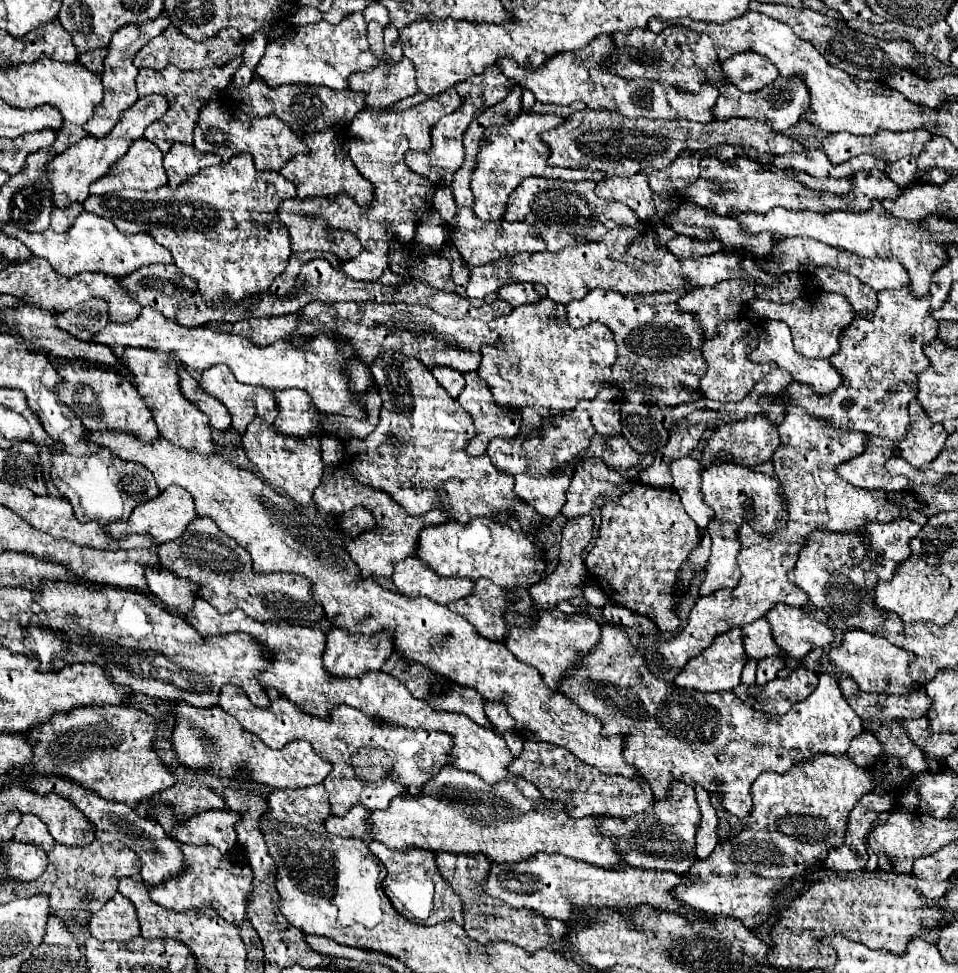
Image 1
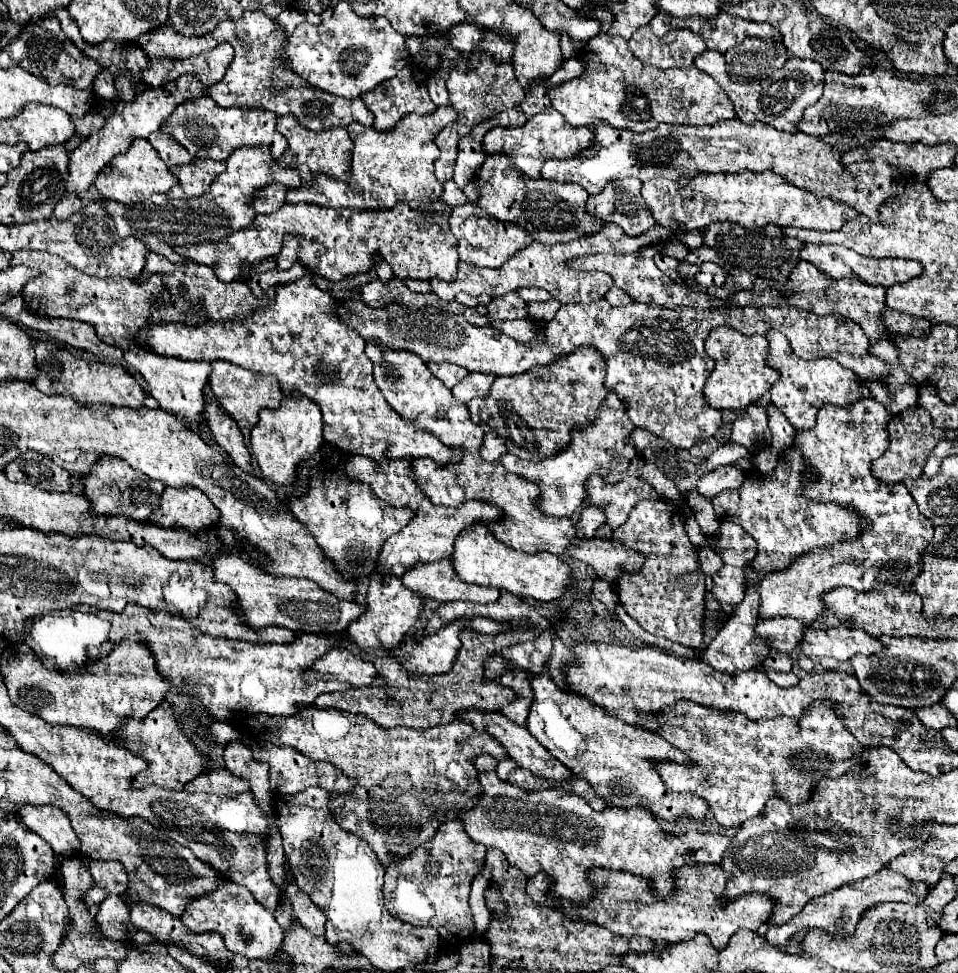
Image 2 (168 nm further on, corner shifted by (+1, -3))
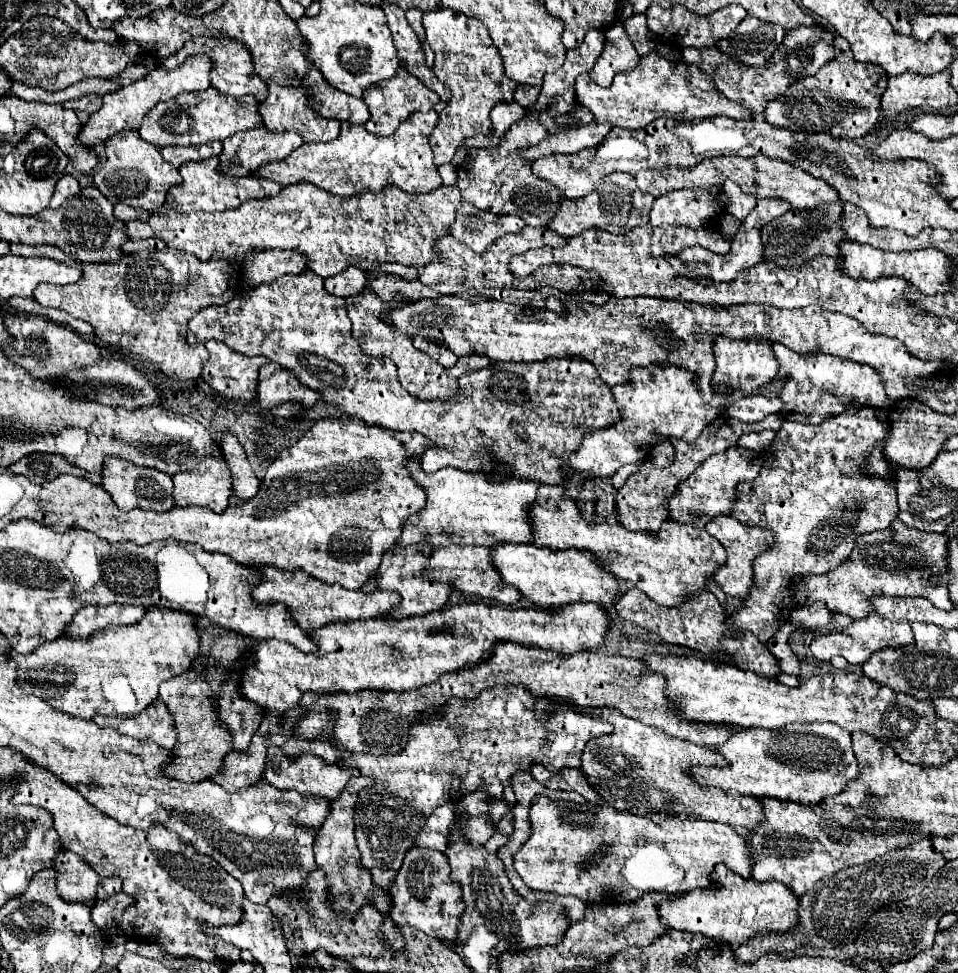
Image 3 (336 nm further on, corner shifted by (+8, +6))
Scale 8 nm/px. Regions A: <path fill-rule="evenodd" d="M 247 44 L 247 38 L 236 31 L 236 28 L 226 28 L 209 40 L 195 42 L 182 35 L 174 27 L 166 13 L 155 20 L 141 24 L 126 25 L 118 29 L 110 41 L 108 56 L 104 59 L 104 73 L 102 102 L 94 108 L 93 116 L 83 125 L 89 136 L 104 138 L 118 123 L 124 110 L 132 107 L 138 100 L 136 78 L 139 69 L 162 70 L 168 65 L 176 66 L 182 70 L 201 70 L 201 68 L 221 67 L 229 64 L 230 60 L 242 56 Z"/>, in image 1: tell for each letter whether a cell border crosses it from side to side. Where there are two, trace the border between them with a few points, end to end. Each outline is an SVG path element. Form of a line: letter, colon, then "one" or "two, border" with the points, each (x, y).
A: two, border (171, 23), (164, 31), (148, 41), (132, 57), (132, 62), (139, 68)

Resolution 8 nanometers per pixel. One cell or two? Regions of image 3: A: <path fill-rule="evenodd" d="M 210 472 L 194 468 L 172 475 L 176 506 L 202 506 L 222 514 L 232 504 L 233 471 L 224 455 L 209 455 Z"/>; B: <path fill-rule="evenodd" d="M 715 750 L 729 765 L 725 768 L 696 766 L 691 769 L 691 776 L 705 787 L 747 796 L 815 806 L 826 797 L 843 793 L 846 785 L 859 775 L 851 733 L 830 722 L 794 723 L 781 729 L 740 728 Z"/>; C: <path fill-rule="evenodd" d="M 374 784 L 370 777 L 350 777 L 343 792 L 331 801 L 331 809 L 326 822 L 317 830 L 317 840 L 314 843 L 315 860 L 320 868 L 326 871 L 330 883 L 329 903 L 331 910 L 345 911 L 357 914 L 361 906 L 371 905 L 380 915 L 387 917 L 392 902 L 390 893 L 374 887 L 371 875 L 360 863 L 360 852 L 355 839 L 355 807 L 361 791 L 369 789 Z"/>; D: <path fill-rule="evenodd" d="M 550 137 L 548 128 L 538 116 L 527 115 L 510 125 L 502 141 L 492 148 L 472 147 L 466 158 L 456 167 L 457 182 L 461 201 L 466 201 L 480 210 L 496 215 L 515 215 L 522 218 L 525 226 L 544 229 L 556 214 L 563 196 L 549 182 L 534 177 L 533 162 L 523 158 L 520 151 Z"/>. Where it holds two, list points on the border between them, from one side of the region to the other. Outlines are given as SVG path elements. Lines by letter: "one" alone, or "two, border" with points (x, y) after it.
A: one
B: one
C: one
D: one

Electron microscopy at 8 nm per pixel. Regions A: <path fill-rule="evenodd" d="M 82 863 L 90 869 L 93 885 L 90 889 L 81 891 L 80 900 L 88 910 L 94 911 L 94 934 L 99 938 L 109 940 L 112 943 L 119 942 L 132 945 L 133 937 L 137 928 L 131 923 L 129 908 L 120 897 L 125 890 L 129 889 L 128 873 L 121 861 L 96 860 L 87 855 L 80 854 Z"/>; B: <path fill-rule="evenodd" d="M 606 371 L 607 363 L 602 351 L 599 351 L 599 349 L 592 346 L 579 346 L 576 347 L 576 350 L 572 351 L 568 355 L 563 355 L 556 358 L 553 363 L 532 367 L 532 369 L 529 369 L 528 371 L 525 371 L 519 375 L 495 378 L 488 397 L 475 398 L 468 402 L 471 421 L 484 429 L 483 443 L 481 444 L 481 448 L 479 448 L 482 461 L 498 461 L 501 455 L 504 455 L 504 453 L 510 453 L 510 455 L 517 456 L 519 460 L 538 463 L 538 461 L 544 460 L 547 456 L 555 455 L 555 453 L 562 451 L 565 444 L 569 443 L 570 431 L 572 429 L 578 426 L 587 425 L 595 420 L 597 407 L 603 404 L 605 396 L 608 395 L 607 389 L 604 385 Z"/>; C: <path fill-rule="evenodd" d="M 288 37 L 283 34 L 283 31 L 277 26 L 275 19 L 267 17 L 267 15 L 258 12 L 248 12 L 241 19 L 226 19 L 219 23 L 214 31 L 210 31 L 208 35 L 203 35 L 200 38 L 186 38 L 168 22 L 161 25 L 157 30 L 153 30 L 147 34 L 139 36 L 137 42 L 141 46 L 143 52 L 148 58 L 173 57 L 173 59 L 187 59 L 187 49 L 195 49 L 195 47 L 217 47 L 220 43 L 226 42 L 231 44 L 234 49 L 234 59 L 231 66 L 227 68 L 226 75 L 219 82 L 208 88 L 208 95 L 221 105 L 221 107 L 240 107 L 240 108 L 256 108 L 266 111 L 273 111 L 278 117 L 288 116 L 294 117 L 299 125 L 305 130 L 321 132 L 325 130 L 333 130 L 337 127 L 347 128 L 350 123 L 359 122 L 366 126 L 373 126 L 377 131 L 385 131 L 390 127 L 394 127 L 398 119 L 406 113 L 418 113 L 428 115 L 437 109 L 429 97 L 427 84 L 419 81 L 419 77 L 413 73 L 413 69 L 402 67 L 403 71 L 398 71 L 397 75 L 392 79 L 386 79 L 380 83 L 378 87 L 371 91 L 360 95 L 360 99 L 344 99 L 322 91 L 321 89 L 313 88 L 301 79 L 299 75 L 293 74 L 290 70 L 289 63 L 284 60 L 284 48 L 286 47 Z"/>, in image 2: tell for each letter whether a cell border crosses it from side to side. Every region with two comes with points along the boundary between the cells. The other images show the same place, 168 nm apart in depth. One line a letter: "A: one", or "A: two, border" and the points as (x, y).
A: two, border (119, 896), (109, 894), (95, 911)
B: two, border (484, 432), (493, 430), (500, 435), (504, 439), (506, 452)
C: two, border (360, 99), (371, 111), (373, 125)

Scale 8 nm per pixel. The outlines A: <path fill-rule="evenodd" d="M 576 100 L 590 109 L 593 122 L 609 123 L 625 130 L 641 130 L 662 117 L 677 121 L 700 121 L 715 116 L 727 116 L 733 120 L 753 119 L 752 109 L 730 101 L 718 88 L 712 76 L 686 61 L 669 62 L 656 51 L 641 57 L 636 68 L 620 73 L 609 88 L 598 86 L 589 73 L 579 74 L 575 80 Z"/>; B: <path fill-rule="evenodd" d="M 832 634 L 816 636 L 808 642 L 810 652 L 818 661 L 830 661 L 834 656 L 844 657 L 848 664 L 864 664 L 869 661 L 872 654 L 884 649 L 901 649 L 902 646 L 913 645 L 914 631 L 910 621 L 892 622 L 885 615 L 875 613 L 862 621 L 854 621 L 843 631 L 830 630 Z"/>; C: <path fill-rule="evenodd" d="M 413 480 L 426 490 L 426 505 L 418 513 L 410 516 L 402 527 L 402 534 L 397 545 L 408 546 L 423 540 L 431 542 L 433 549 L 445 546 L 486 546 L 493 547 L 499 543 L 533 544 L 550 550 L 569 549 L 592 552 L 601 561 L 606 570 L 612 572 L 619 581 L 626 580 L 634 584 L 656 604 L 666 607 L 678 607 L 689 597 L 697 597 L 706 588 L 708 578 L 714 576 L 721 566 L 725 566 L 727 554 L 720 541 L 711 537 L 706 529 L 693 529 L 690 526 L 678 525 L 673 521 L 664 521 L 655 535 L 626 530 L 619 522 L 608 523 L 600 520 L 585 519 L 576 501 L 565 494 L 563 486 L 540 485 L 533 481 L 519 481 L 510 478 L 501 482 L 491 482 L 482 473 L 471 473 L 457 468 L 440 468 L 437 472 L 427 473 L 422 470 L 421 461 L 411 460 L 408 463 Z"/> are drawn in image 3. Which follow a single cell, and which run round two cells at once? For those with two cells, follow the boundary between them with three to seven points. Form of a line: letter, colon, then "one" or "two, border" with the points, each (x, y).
A: one
B: one
C: two, border (541, 485), (536, 490), (536, 497), (528, 510), (533, 542)

